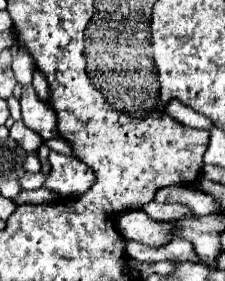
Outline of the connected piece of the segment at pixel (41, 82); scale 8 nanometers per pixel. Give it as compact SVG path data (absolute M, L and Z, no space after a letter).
M34 70L34 80L32 80L32 84L34 84L38 96L40 96L44 102L48 102L48 84L46 84L44 76L40 74L40 70Z

